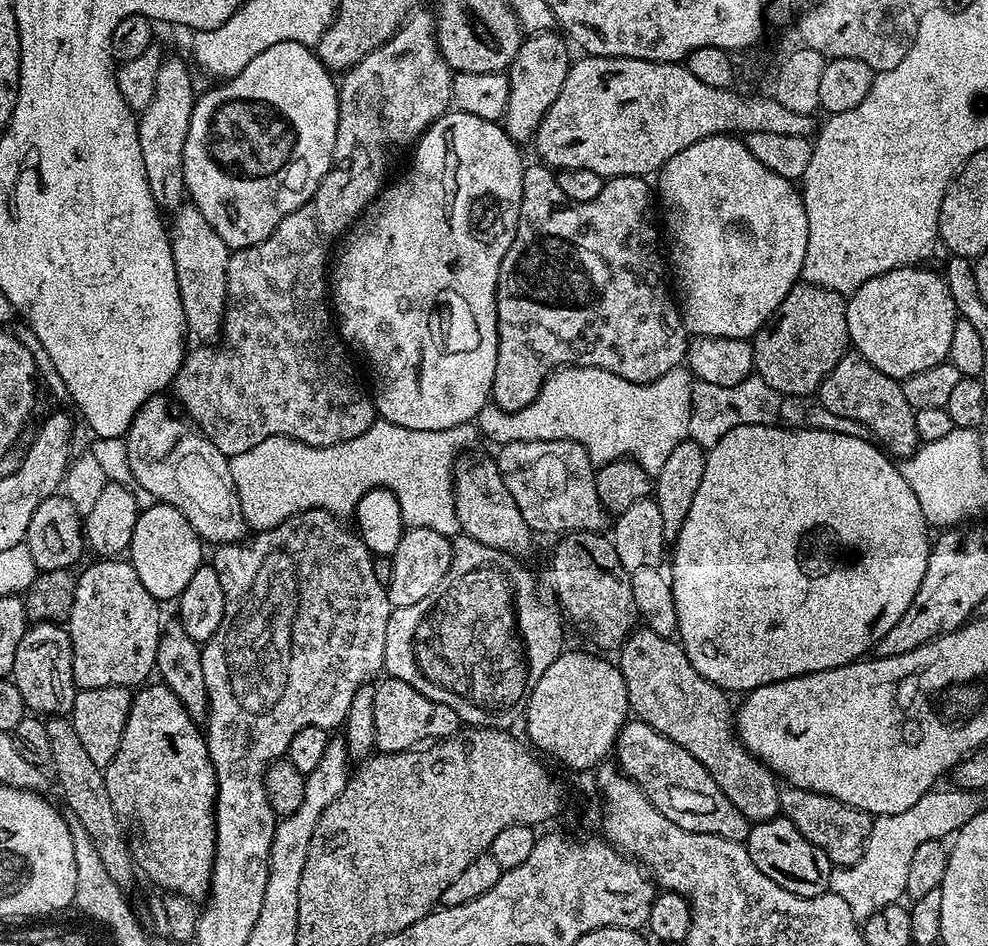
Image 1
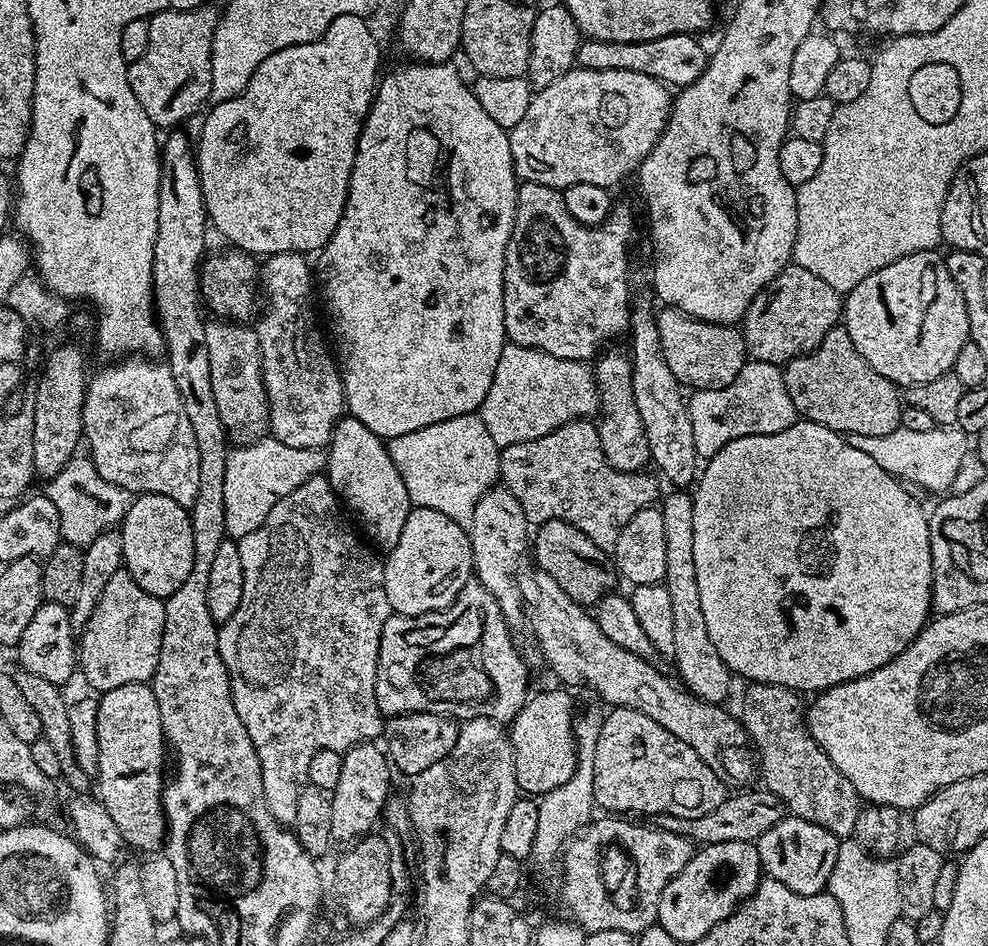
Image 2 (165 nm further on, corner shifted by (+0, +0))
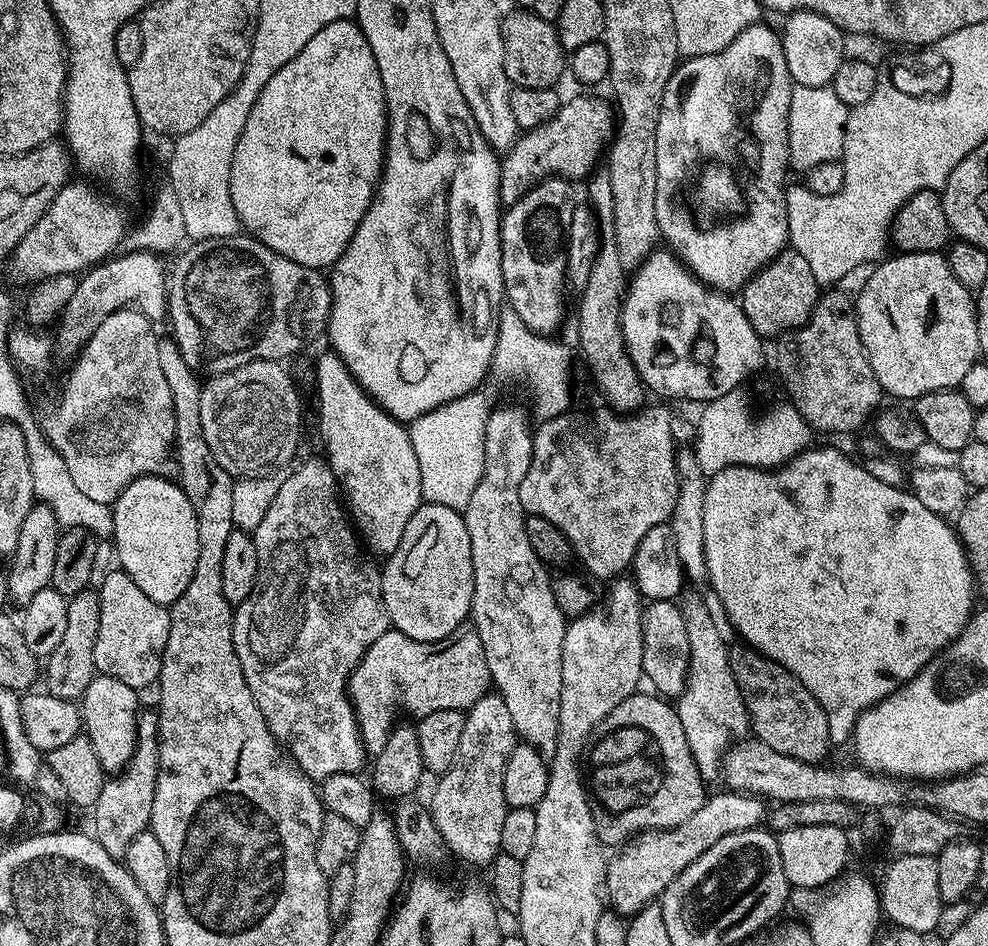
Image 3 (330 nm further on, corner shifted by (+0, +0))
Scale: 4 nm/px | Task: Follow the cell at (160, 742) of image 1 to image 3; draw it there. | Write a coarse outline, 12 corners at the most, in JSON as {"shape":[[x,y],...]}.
{"shape":[[97,674],[79,697],[105,773],[136,749],[137,689]]}

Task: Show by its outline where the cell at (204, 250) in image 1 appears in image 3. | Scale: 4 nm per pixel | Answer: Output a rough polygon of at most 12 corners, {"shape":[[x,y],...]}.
{"shape":[[275,360],[201,387],[202,434],[233,478],[300,444],[300,396]]}

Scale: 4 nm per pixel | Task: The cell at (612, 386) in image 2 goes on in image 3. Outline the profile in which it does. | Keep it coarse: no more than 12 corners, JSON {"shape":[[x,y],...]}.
{"shape":[[607,171],[586,200],[600,249],[578,292],[576,336],[607,407],[631,414],[646,389],[622,338],[626,270]]}

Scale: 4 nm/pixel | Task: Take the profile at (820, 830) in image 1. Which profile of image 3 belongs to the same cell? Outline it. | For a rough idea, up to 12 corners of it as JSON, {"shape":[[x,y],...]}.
{"shape":[[749,644],[728,657],[755,739],[807,764],[828,719],[786,666]]}

